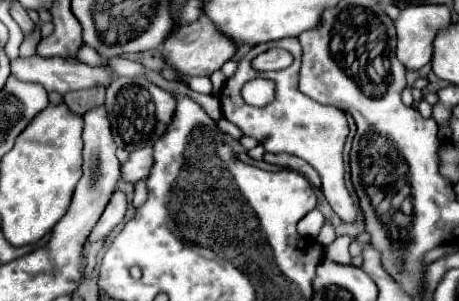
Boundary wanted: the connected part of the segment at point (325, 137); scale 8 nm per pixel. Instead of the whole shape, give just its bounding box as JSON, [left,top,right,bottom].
[221,37,357,223]

